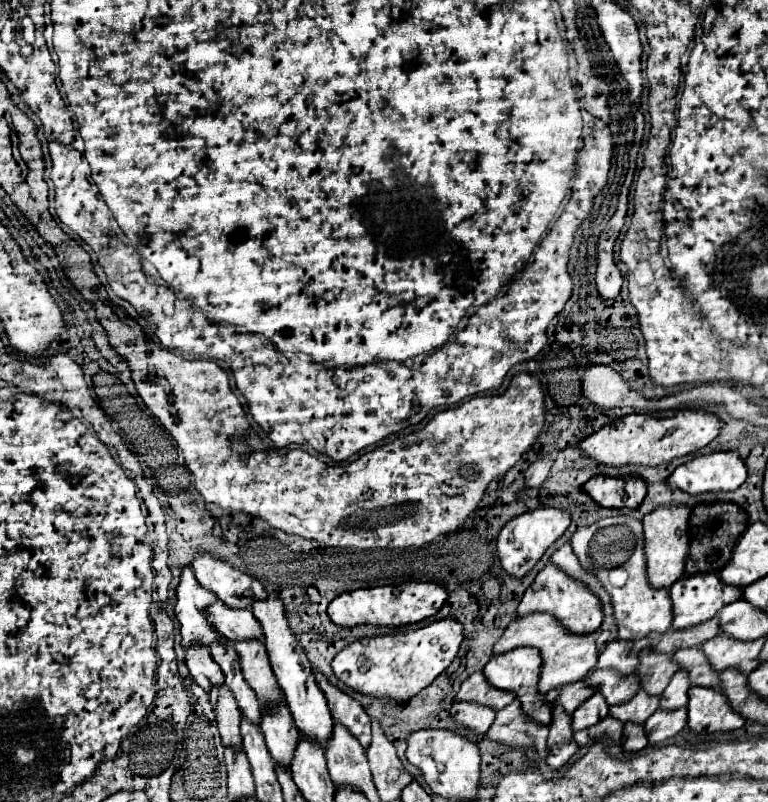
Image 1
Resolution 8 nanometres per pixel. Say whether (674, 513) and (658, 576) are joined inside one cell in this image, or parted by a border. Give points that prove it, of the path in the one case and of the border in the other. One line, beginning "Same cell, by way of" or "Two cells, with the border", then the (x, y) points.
Same cell, by way of (658, 545)

